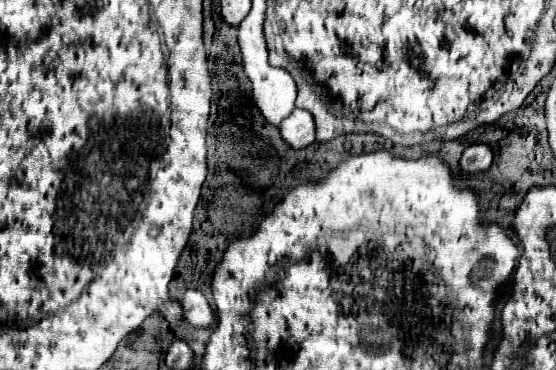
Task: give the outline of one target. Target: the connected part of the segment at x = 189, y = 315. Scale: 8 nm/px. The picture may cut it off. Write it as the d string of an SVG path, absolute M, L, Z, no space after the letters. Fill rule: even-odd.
M187 291L179 303L183 305L185 321L189 321L195 327L211 327L215 323L215 311L207 303L205 295L201 291Z

